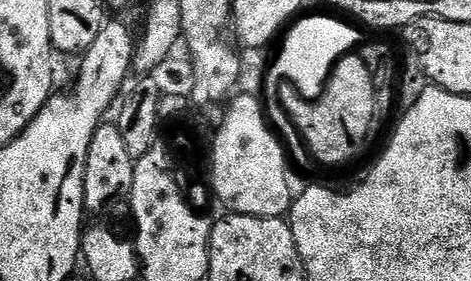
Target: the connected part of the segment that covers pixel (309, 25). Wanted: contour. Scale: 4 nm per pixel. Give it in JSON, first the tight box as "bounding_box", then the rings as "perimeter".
{"bounding_box":[264,17,354,119],"perimeter":[[[305,17],[295,20],[285,30],[281,38],[282,50],[271,63],[270,74],[266,77],[264,105],[267,110],[274,109],[275,115],[280,119],[288,118],[285,89],[290,89],[290,93],[294,93],[294,97],[304,103],[322,101],[322,97],[326,97],[326,91],[330,90],[328,79],[334,74],[334,66],[353,50],[350,49],[354,45],[352,26],[345,25],[334,17]]]}

